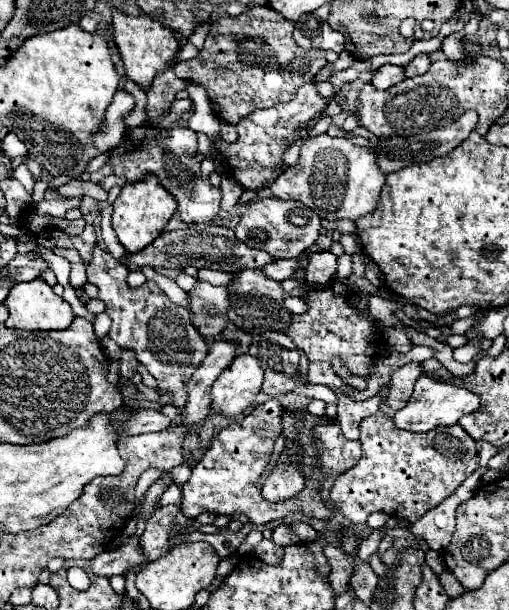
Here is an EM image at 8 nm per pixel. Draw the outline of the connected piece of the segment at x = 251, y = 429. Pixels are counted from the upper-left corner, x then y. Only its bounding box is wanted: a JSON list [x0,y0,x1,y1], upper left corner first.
[182,399,332,525]

